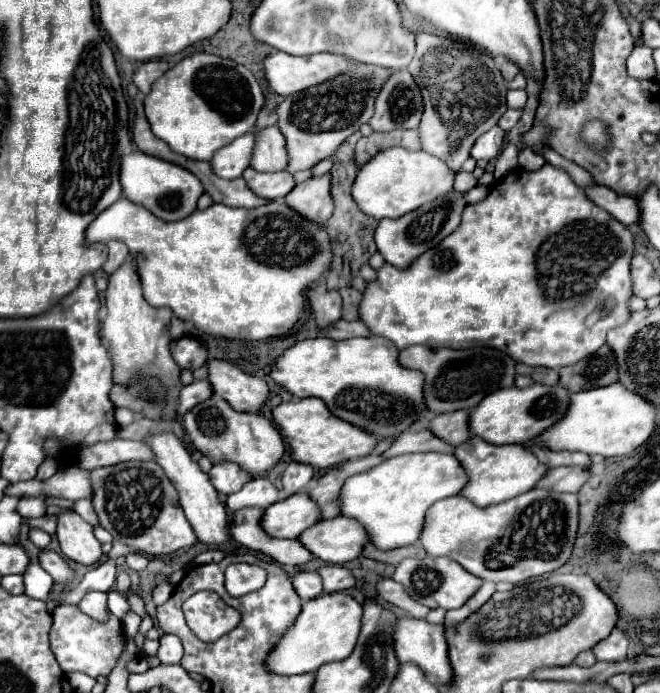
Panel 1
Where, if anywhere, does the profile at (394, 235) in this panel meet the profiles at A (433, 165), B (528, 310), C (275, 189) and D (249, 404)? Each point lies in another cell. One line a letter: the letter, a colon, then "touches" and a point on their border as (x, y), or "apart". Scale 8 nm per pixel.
A: touches (417, 207)
B: touches (430, 249)
C: apart
D: apart

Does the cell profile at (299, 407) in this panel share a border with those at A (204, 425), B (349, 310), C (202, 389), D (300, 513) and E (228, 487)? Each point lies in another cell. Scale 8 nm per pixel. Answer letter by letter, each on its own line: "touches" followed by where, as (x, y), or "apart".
A: touches (279, 430)
B: apart
C: apart
D: apart
E: apart

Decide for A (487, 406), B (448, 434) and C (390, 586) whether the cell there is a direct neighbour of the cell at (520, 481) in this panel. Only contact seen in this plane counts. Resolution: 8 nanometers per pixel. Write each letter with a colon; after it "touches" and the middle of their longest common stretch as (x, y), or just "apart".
A: touches (495, 443)
B: touches (462, 443)
C: apart

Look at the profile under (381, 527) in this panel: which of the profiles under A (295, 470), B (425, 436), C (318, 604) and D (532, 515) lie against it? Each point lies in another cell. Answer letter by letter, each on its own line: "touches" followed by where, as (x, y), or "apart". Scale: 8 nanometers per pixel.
A: apart
B: touches (419, 452)
C: apart
D: touches (426, 512)

